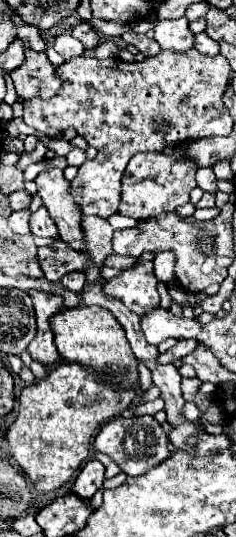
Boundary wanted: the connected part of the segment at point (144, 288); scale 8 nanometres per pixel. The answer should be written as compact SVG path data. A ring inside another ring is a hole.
M147 261L119 273L105 285L105 293L117 297L137 315L145 315L151 309L157 309L159 293L157 279L153 275L153 263Z

